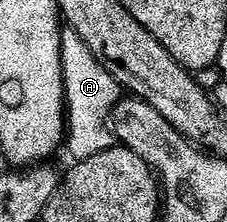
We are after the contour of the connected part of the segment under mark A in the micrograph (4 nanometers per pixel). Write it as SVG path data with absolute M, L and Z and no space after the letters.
M68 25L60 29L59 66L65 101L65 147L68 146L72 158L76 160L111 148L116 142L111 126L112 108L121 99L122 89L91 53L78 32Z

